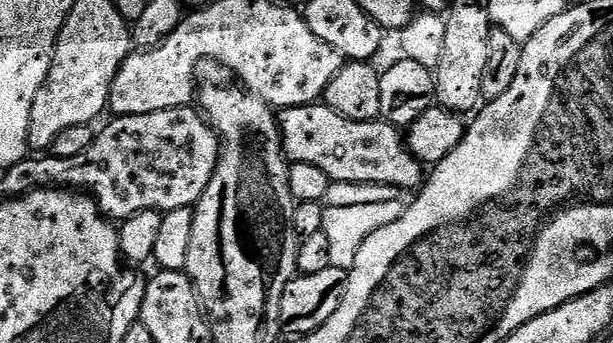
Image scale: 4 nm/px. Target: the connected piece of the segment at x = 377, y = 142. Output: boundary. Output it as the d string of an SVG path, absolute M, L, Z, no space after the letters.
M317 101L307 107L286 107L279 112L285 156L292 163L314 165L333 183L377 183L415 192L425 182L425 168L406 146L406 139L391 123L350 121Z

